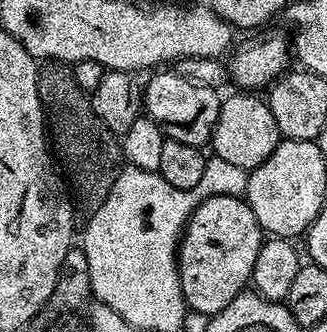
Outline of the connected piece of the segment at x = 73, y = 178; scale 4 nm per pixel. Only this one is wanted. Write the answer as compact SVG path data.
M47 59L39 65L39 98L43 104L49 145L53 150L54 160L73 194L73 204L78 216L83 219L92 217L105 203L105 199L109 199L109 191L113 191L113 183L117 183L117 175L124 164L120 138L111 133L109 127L98 117L89 94L77 87L75 70L70 64Z

